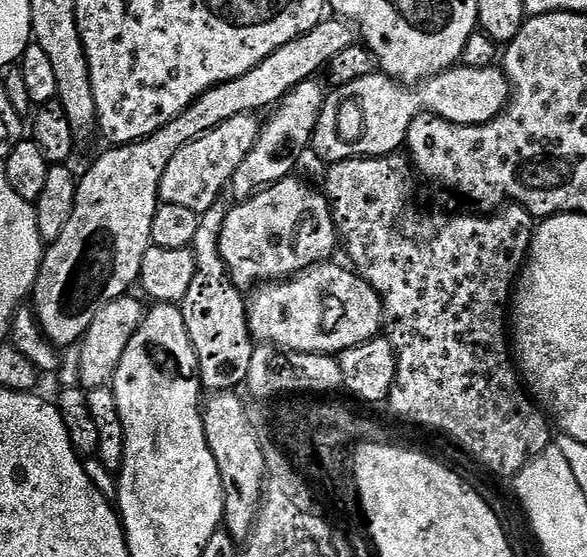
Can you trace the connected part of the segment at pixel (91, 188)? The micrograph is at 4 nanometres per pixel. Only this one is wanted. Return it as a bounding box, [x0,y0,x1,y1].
[31,18,355,350]

